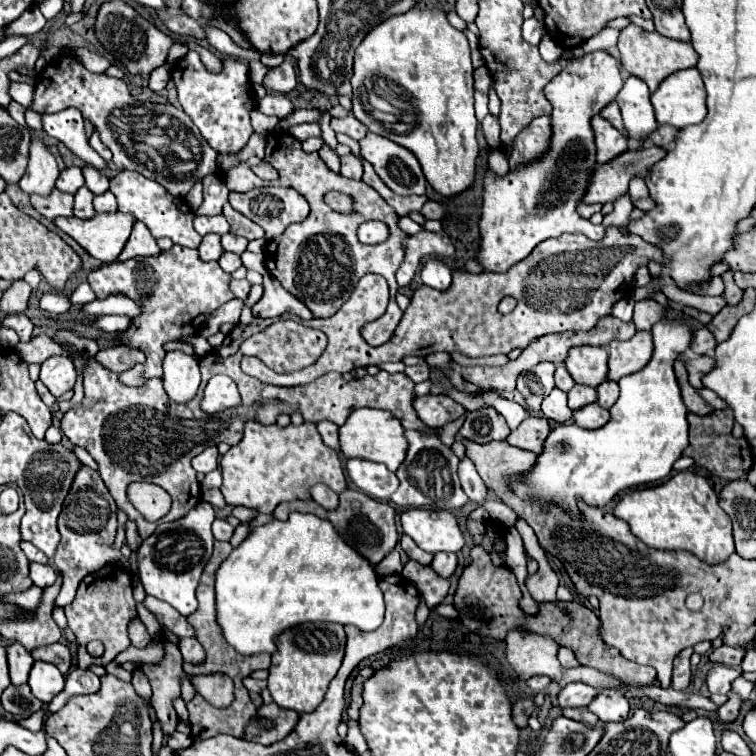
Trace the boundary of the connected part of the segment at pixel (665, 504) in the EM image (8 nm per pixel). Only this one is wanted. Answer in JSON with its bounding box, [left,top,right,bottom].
[613,471,735,565]

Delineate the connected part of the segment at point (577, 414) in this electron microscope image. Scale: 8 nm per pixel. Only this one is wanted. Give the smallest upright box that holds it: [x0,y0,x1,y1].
[573,403,609,429]

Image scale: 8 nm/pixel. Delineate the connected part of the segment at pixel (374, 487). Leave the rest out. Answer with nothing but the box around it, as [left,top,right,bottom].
[347,459,399,499]

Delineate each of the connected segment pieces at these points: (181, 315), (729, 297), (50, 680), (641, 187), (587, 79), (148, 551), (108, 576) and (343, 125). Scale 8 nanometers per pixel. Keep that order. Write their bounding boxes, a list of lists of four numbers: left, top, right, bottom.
[[87,245,235,385],[721,271,743,305],[29,661,65,705],[629,177,649,202],[475,51,623,271],[137,501,215,615],[65,565,137,669],[331,115,367,141]]

